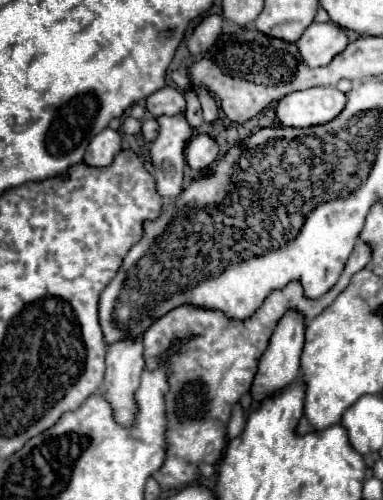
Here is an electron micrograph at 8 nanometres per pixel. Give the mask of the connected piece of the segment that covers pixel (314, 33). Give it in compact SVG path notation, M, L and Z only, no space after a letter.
M312 22L298 40L298 50L310 68L326 66L348 46L348 34L334 22Z

